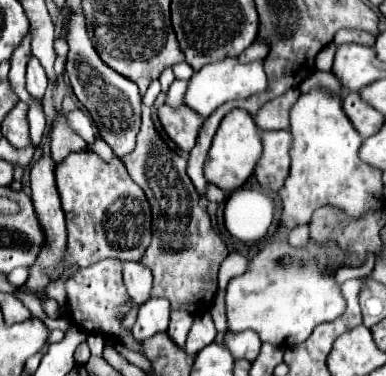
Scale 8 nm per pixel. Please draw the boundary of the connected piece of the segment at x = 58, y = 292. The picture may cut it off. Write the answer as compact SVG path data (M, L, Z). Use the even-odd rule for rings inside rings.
M67 271L59 281L49 283L49 285L47 285L47 289L45 289L47 296L51 299L55 299L59 305L63 305L63 303L65 303L65 289L63 289L63 281L65 281L69 275L71 275L71 271Z

